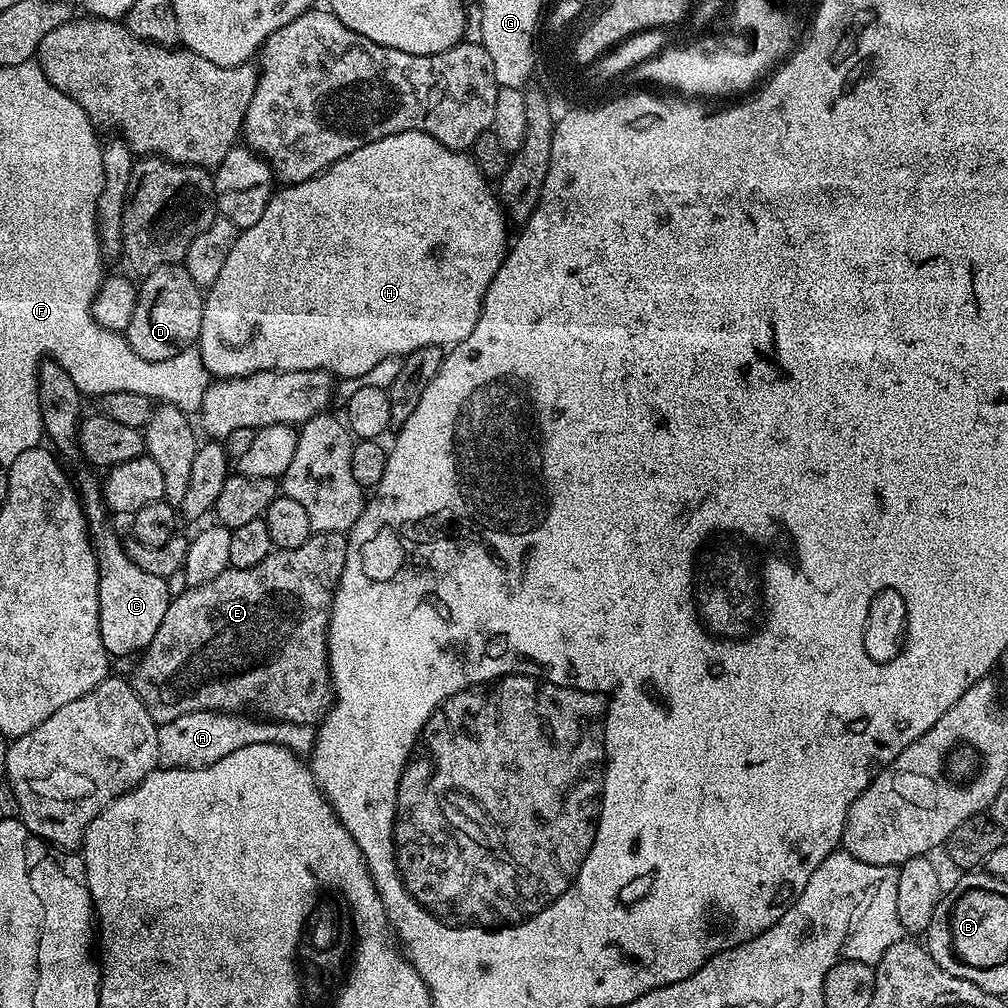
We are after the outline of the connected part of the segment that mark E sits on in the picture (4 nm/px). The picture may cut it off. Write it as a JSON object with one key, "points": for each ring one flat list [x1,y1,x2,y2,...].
{"points":[[322,533,312,535,302,546,297,548,281,548,274,550,258,566,234,568,229,566,212,581,196,587,188,587,180,596,171,597,168,601,166,618,162,618,162,626,158,626,158,634,149,642,142,655,135,661,136,669,130,675,132,688,140,695,150,718,157,726,166,722,174,722,174,718,182,718,182,714,195,712,235,712,247,709,249,704,253,713,269,720,285,720,295,724,319,725,328,715,332,707,332,675,328,669,328,623,332,617,332,598,338,582,342,578,342,570,346,566,346,550,348,538,345,533]]}

